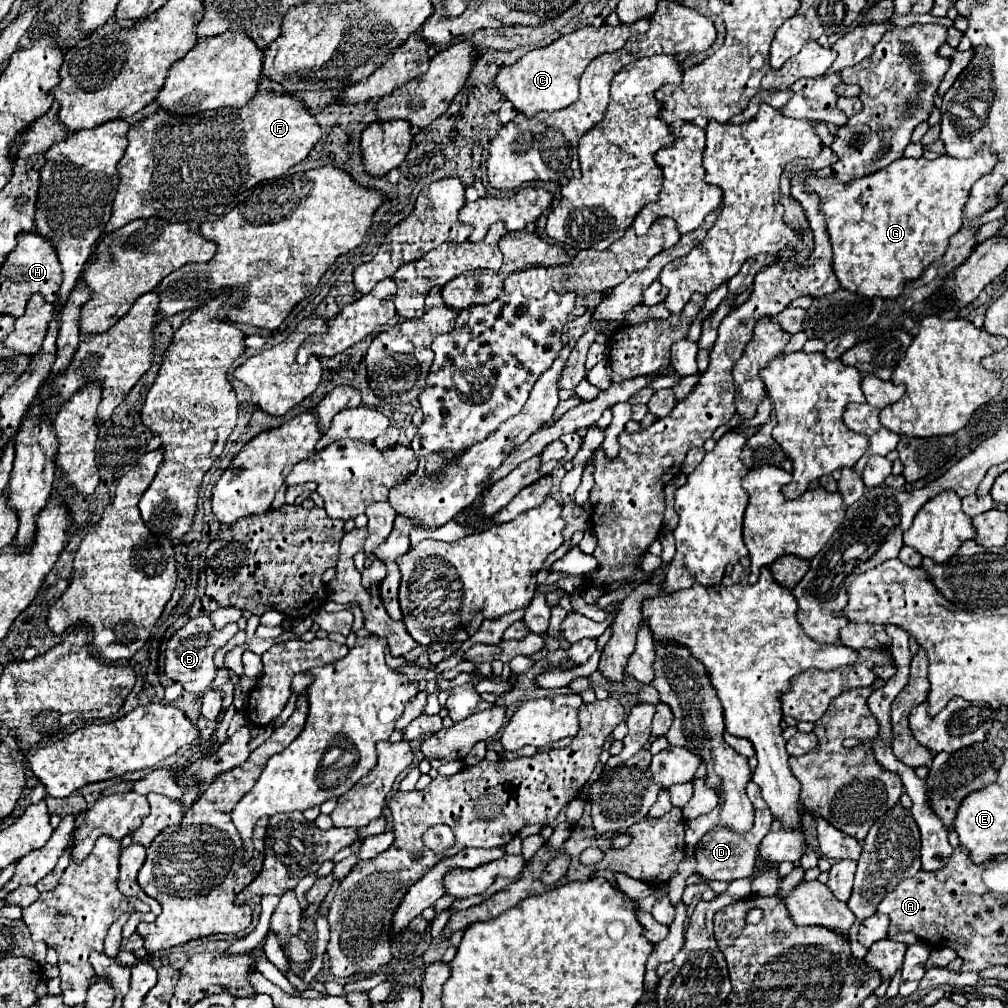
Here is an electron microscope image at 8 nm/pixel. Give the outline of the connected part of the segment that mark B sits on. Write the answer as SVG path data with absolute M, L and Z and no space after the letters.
M197 616L193 620L189 620L167 644L167 656L165 656L165 674L173 680L173 682L179 682L187 692L205 692L215 674L217 674L217 668L213 664L213 656L215 652L225 646L235 634L237 634L237 624L229 624L227 628L223 630L217 630L213 624L211 624L211 618L209 616Z

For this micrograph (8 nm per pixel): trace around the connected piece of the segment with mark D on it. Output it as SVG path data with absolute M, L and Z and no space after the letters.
M755 782L747 784L747 796L753 804L753 812L755 812L755 822L753 828L747 834L735 834L731 830L727 830L725 826L717 826L713 830L709 830L701 842L695 848L695 858L697 858L697 868L695 872L701 874L707 880L737 880L737 878L747 878L751 876L753 868L755 868L755 860L757 860L757 848L761 844L761 840L765 838L765 834L771 828L773 816L767 808L767 804L763 804L763 798L759 796L759 786Z

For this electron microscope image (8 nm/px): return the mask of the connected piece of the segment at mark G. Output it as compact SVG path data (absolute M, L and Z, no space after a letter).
M943 154L937 160L895 160L895 164L889 164L883 172L875 172L863 180L853 180L849 186L835 184L835 180L807 178L807 192L815 192L821 200L821 212L825 214L825 226L833 246L833 272L841 288L867 298L897 298L903 292L905 282L917 280L931 262L945 254L949 238L961 228L961 212L971 186L983 174L989 174L995 164L995 154L973 156L971 160L949 158Z

